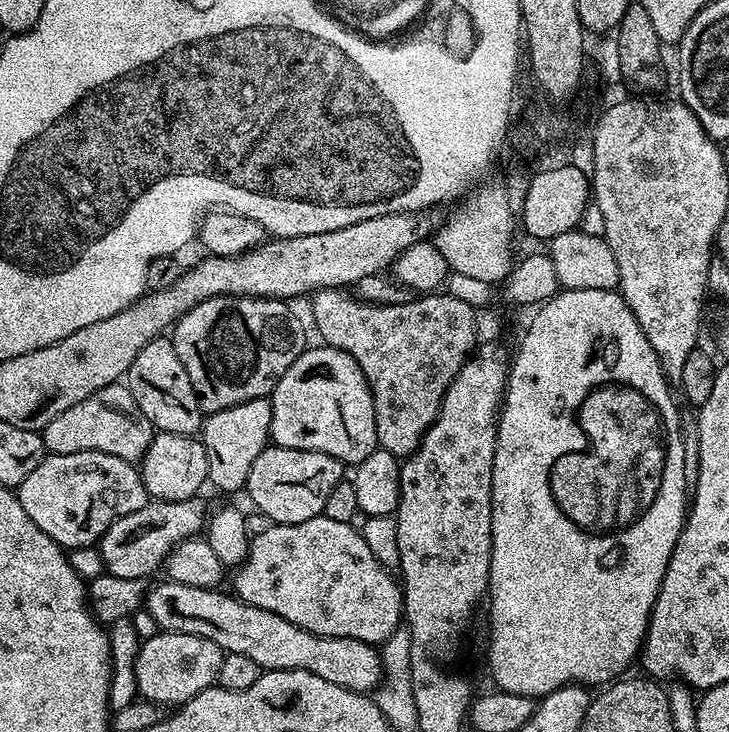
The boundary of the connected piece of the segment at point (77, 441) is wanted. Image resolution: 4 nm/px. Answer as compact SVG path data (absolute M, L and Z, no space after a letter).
M117 382L90 394L90 398L82 398L78 406L62 410L58 418L54 418L42 429L42 435L45 449L53 456L101 452L114 454L114 458L122 458L128 464L136 464L143 460L154 429L150 418L138 410L138 402L134 402L134 394L130 394L127 383Z

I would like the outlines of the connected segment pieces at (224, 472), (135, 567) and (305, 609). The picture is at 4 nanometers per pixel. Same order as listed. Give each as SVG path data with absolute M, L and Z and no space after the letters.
M259 396L238 406L230 406L226 410L211 413L202 424L202 439L208 463L208 484L220 492L236 492L239 488L241 491L247 485L250 466L254 466L254 458L258 458L258 454L262 454L262 450L269 447L271 434L272 402L267 396Z
M200 498L178 502L149 499L142 510L134 510L115 520L98 541L105 573L118 578L144 580L155 568L163 569L174 546L199 537L205 531L206 511L202 501Z
M321 514L306 522L269 523L267 527L251 537L248 556L233 571L237 572L232 576L231 591L236 599L270 610L270 614L278 614L278 618L286 618L286 622L294 622L294 626L302 626L310 634L358 638L373 646L383 645L401 627L404 610L401 585L393 573L393 577L388 573L391 571L385 564L374 558L374 550L366 546L363 535L357 529L355 532L352 524L334 522L334 518Z

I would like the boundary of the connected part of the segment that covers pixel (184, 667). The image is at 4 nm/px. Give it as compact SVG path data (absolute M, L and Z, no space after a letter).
M158 631L156 636L145 639L140 645L136 659L136 690L143 699L152 704L183 706L187 700L194 698L202 690L213 687L218 678L225 653L210 638L198 638L198 634L178 634L177 632Z

